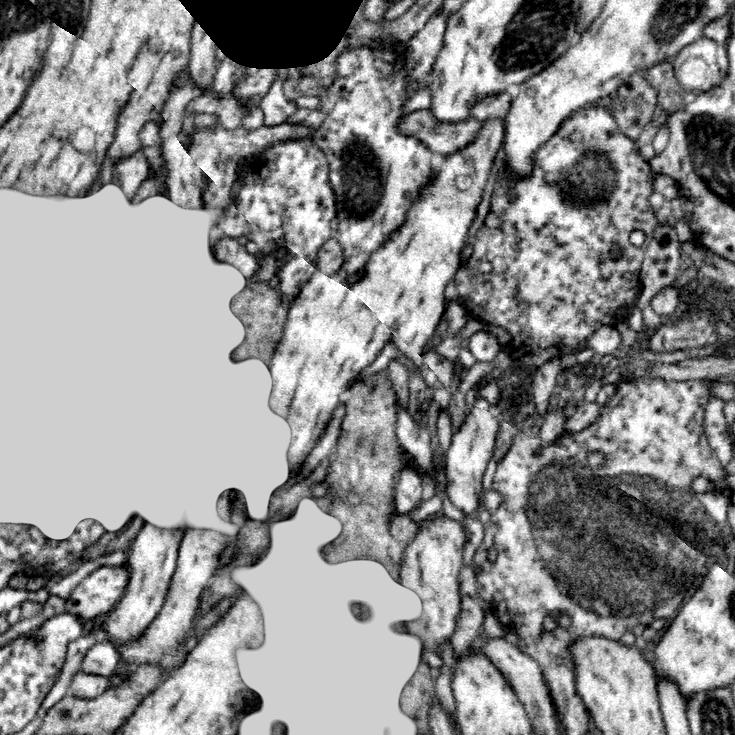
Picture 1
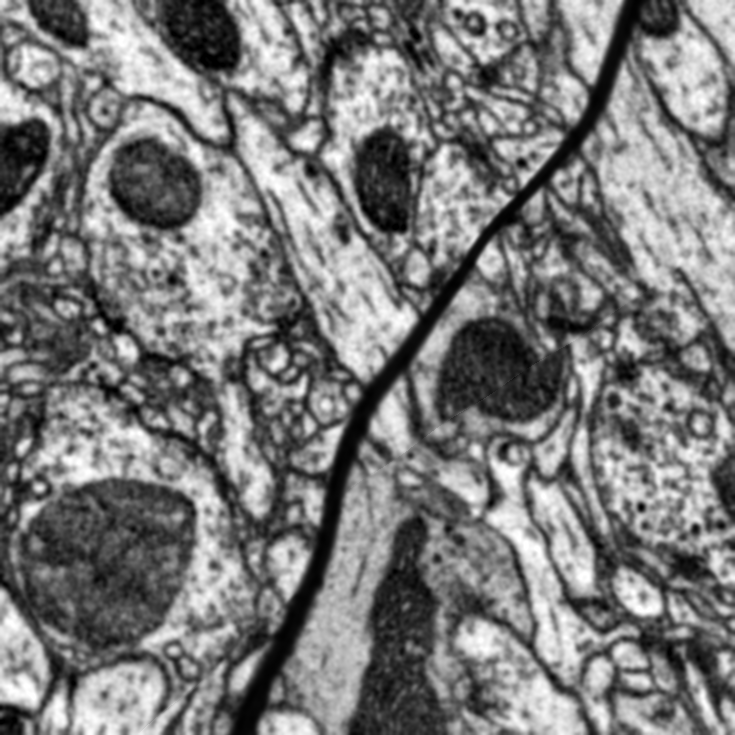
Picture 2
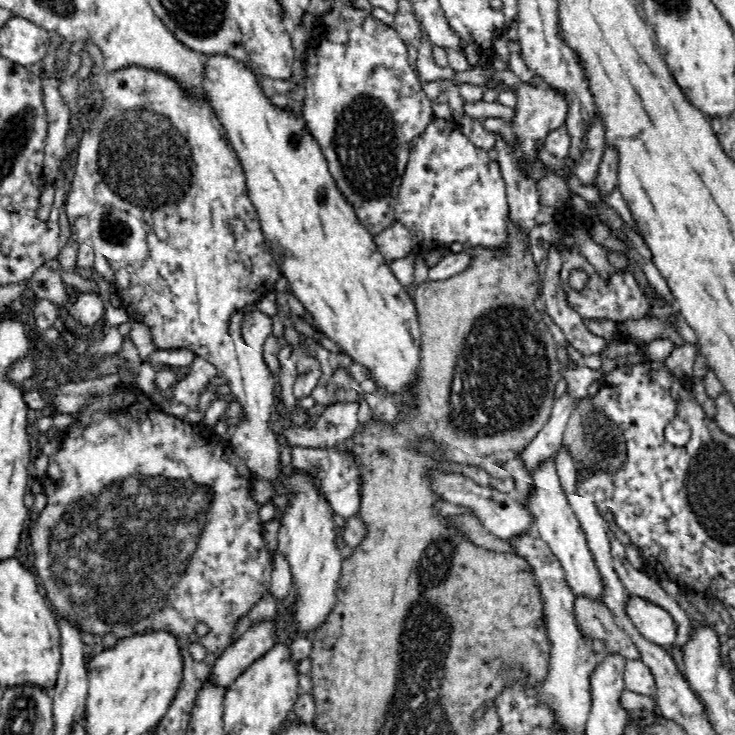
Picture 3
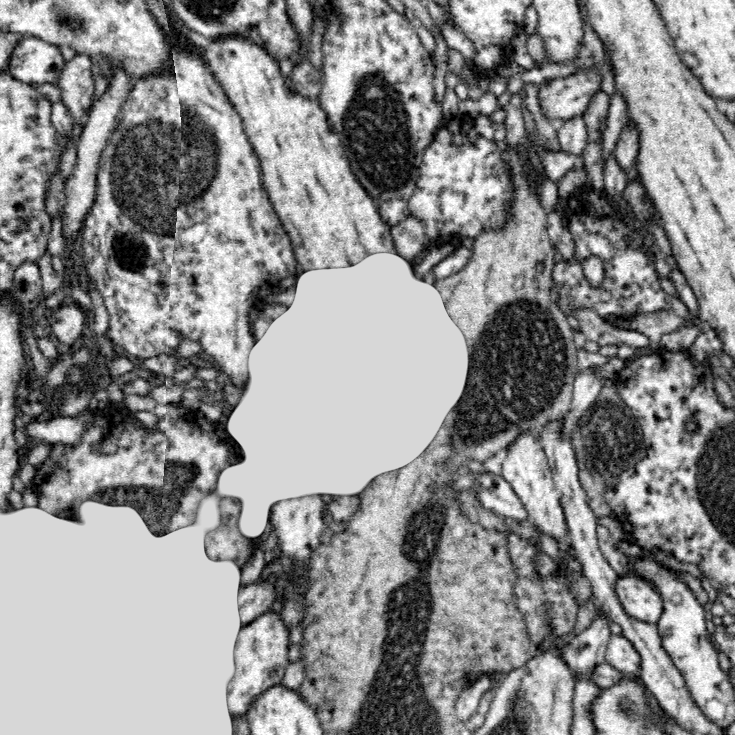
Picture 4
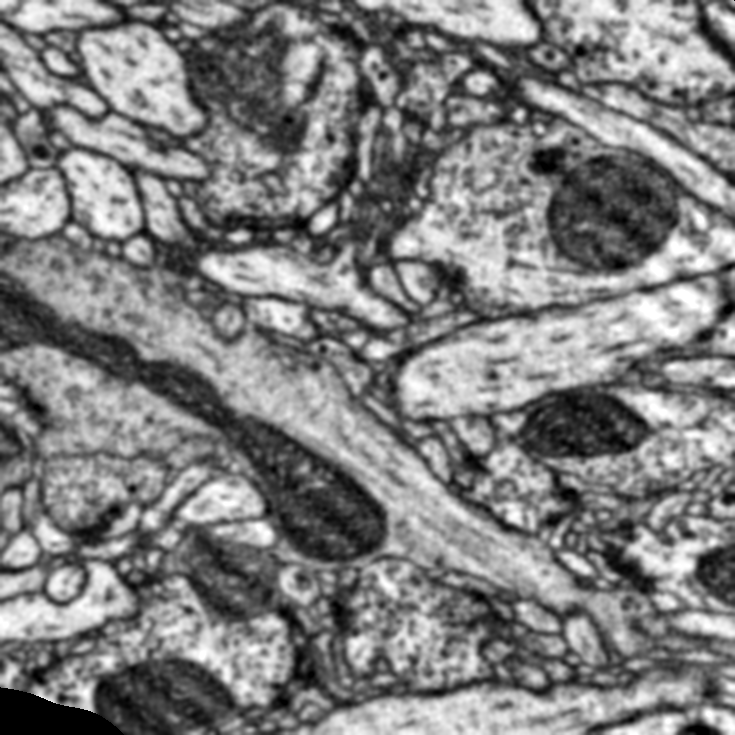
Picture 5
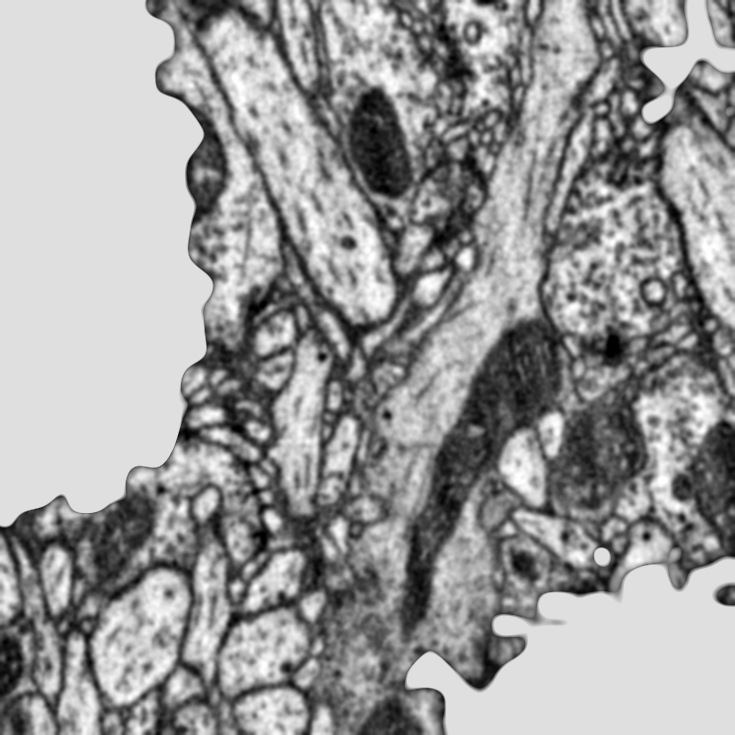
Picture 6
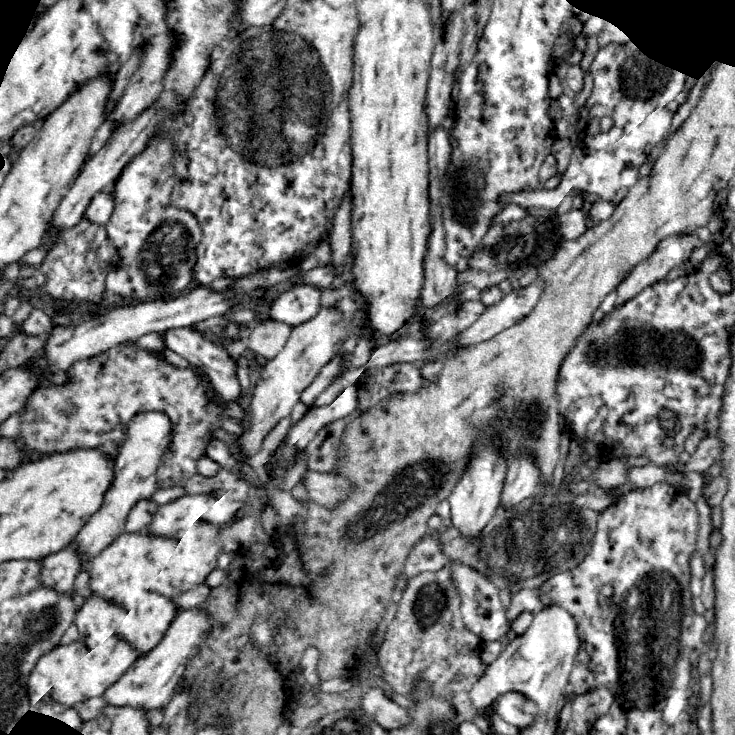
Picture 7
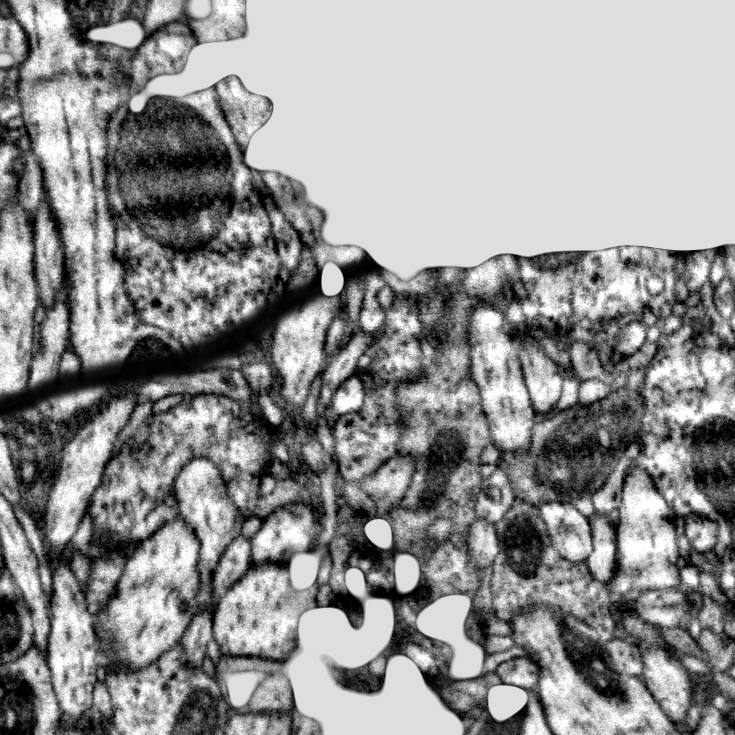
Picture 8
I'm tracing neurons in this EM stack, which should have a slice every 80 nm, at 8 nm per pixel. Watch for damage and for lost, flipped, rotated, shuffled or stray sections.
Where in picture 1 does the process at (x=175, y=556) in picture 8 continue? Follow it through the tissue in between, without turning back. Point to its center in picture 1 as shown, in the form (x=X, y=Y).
(x=618, y=688)

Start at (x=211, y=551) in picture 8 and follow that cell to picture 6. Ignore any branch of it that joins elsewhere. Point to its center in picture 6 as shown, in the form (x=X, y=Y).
(x=212, y=613)

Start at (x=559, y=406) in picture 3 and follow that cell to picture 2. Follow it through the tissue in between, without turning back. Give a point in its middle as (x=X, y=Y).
(x=549, y=456)

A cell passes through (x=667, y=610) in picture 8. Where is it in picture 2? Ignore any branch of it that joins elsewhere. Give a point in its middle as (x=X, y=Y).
(x=643, y=598)

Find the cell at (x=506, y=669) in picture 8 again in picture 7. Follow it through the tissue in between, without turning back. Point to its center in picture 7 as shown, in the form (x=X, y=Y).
(x=387, y=713)

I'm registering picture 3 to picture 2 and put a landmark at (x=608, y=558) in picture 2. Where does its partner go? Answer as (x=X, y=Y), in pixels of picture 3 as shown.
(x=619, y=582)

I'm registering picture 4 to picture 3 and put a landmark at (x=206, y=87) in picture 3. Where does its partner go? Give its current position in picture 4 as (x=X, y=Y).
(x=222, y=81)

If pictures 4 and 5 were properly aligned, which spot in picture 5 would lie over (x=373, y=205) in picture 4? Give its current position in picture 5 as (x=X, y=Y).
(x=511, y=406)

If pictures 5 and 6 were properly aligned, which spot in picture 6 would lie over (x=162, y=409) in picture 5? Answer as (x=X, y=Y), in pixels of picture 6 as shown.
(x=452, y=559)

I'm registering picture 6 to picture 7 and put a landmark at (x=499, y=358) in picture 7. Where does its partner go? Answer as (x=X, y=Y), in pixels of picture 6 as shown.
(x=476, y=313)

